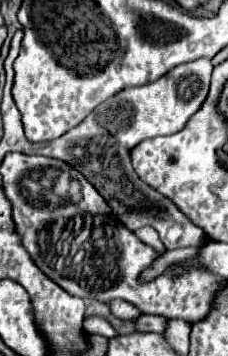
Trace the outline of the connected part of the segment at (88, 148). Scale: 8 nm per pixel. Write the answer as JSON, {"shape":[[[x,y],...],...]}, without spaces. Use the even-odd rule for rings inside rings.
{"shape":[[[198,59],[192,63],[178,65],[154,83],[128,87],[118,95],[106,99],[78,127],[70,129],[68,133],[64,133],[54,141],[48,141],[46,145],[32,143],[28,145],[26,153],[38,153],[38,155],[62,159],[68,165],[72,165],[76,171],[80,171],[112,207],[114,217],[120,223],[124,223],[130,231],[134,231],[134,235],[142,243],[148,243],[156,253],[162,255],[166,249],[198,247],[202,243],[202,237],[206,239],[202,229],[196,227],[196,223],[192,223],[188,217],[184,217],[184,213],[168,197],[156,193],[144,181],[140,181],[138,175],[134,175],[128,151],[144,139],[178,133],[206,99],[210,73],[212,73],[210,59]],[[144,225],[150,225],[150,227],[144,227]],[[172,227],[182,229],[180,239],[174,243],[166,239],[168,229]],[[160,239],[166,247],[160,243]]]}

